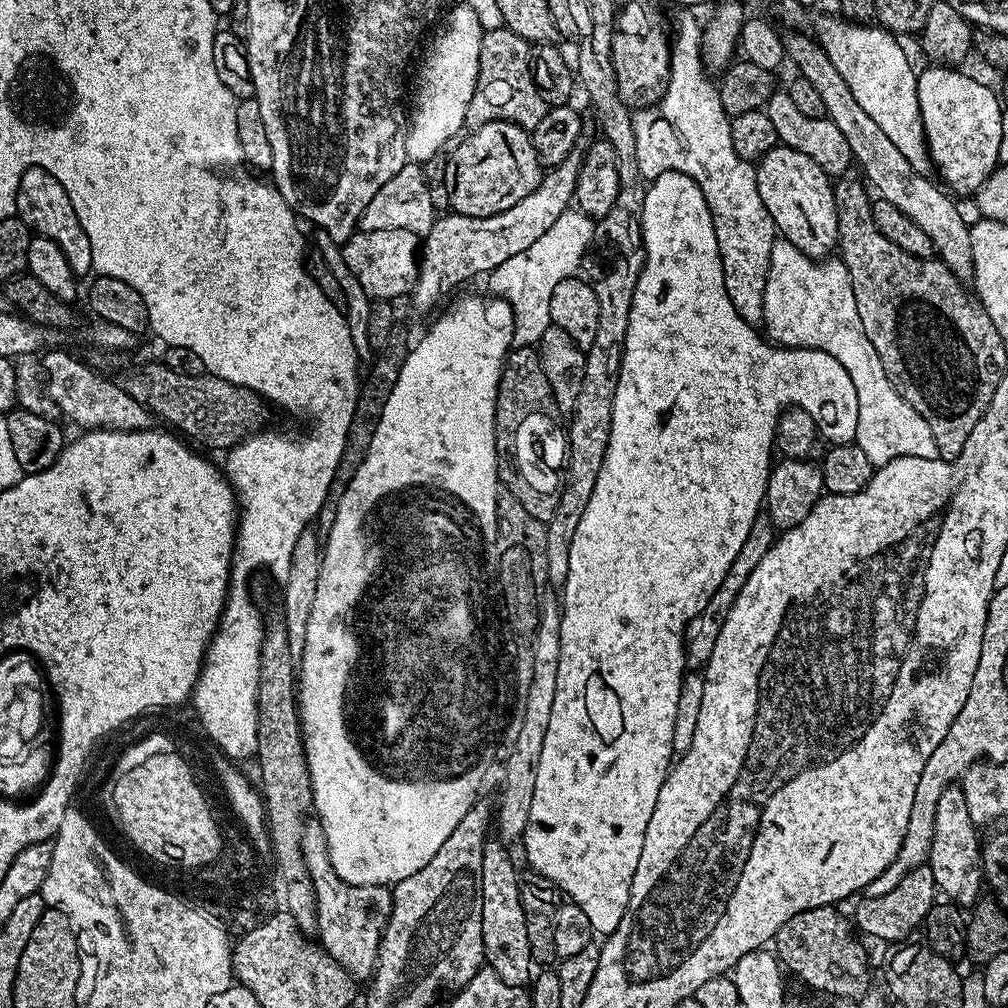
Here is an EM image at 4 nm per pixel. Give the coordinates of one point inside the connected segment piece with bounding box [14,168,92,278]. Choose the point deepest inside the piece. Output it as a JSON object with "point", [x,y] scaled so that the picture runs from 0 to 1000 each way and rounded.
{"point":[42,202]}

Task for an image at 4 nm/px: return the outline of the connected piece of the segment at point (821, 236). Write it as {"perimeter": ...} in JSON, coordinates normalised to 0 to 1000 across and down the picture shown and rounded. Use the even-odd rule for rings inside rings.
{"perimeter":[[[771,143],[751,162],[750,180],[757,203],[764,209],[765,218],[777,237],[806,257],[820,257],[830,247],[828,184],[812,161],[787,146]]]}

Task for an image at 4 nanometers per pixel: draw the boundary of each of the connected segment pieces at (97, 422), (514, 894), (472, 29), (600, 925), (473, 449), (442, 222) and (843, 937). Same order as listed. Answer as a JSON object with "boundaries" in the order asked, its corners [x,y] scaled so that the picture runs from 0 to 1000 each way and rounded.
{"boundaries":[[[[48,347],[43,350],[42,356],[48,372],[48,389],[51,396],[58,401],[64,418],[72,417],[79,427],[98,427],[110,425],[112,427],[134,427],[146,425],[149,421],[149,410],[141,403],[141,399],[133,399],[129,391],[125,391],[122,380],[106,377],[90,360],[74,357],[67,349],[56,349],[60,347]]],[[[481,836],[478,847],[478,938],[483,959],[511,980],[520,980],[529,971],[530,953],[526,946],[526,931],[522,931],[522,907],[518,907],[516,869],[504,850],[504,845],[495,836]]],[[[456,2],[456,4],[449,3],[447,7],[443,9],[442,17],[444,21],[441,22],[440,28],[434,27],[432,29],[433,37],[429,40],[429,45],[425,48],[425,53],[421,56],[421,64],[417,67],[417,72],[413,75],[413,100],[408,100],[407,110],[404,112],[405,116],[405,132],[403,133],[403,153],[406,160],[409,161],[422,161],[421,159],[429,159],[432,156],[436,156],[437,146],[438,141],[453,132],[454,127],[460,125],[460,118],[462,117],[462,105],[466,101],[466,97],[470,97],[470,85],[474,81],[474,69],[476,68],[476,55],[478,54],[478,38],[482,29],[476,25],[474,20],[474,14],[470,14],[468,7],[463,2]]],[[[658,171],[649,176],[642,188],[641,204],[637,208],[639,267],[625,304],[625,323],[621,327],[613,387],[609,391],[609,415],[601,454],[597,458],[597,466],[593,466],[589,490],[585,490],[585,498],[565,538],[565,565],[558,584],[560,595],[556,608],[554,685],[550,688],[550,700],[546,703],[542,733],[538,735],[538,752],[534,752],[534,772],[530,772],[526,812],[518,830],[523,860],[550,875],[564,894],[577,899],[591,927],[607,925],[611,917],[617,915],[619,899],[625,891],[627,863],[633,859],[635,835],[641,827],[641,815],[645,813],[645,808],[649,808],[653,784],[657,784],[657,776],[663,770],[669,750],[669,708],[673,708],[673,688],[681,670],[680,623],[691,614],[720,573],[720,567],[736,545],[750,512],[759,503],[758,491],[762,485],[762,471],[768,463],[766,450],[775,410],[786,402],[798,405],[806,416],[815,419],[816,436],[825,440],[846,439],[851,427],[851,387],[847,387],[847,379],[843,379],[843,371],[839,371],[839,363],[835,363],[831,355],[823,355],[823,351],[815,347],[771,343],[759,336],[747,322],[741,321],[732,308],[728,308],[728,300],[724,300],[720,292],[716,256],[704,204],[700,204],[700,196],[692,181],[677,171]]],[[[460,294],[441,313],[437,313],[429,321],[429,326],[408,342],[408,348],[402,355],[395,379],[387,388],[383,401],[379,404],[378,414],[375,415],[374,426],[371,428],[371,438],[367,438],[367,446],[363,446],[363,454],[359,462],[351,470],[347,482],[355,482],[357,486],[369,486],[369,496],[377,492],[377,488],[385,488],[385,484],[397,484],[397,480],[409,480],[409,476],[437,476],[437,480],[444,480],[444,484],[452,484],[472,508],[476,508],[476,516],[488,516],[488,463],[492,460],[492,433],[487,428],[486,412],[488,392],[490,392],[490,367],[496,366],[497,352],[502,351],[509,344],[510,312],[503,299],[484,296],[480,299],[476,294]]],[[[567,150],[556,163],[541,170],[539,179],[525,194],[518,196],[518,200],[506,204],[506,208],[498,208],[498,212],[438,213],[419,238],[413,282],[407,291],[410,308],[427,309],[437,294],[437,286],[444,288],[451,282],[460,282],[463,278],[470,277],[475,270],[485,272],[502,257],[525,247],[560,209],[568,205],[576,158],[574,150]]],[[[828,900],[809,901],[796,907],[788,907],[772,923],[768,934],[768,944],[777,959],[794,972],[799,972],[813,984],[822,984],[832,990],[852,990],[862,983],[861,948],[857,940],[845,930],[846,918],[829,905]]]]}

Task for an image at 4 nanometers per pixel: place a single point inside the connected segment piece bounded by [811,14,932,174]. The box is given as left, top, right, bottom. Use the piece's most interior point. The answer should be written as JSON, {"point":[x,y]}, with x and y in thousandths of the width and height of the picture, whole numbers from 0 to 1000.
{"point":[870,68]}

